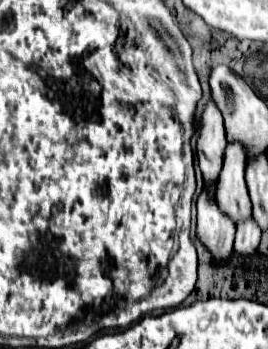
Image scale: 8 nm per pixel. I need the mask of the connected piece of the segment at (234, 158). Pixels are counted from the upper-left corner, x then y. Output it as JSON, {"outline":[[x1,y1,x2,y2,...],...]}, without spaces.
{"outline":[[227,141,217,181,217,201,235,223,251,215,251,199,245,185,245,147,239,141]]}

